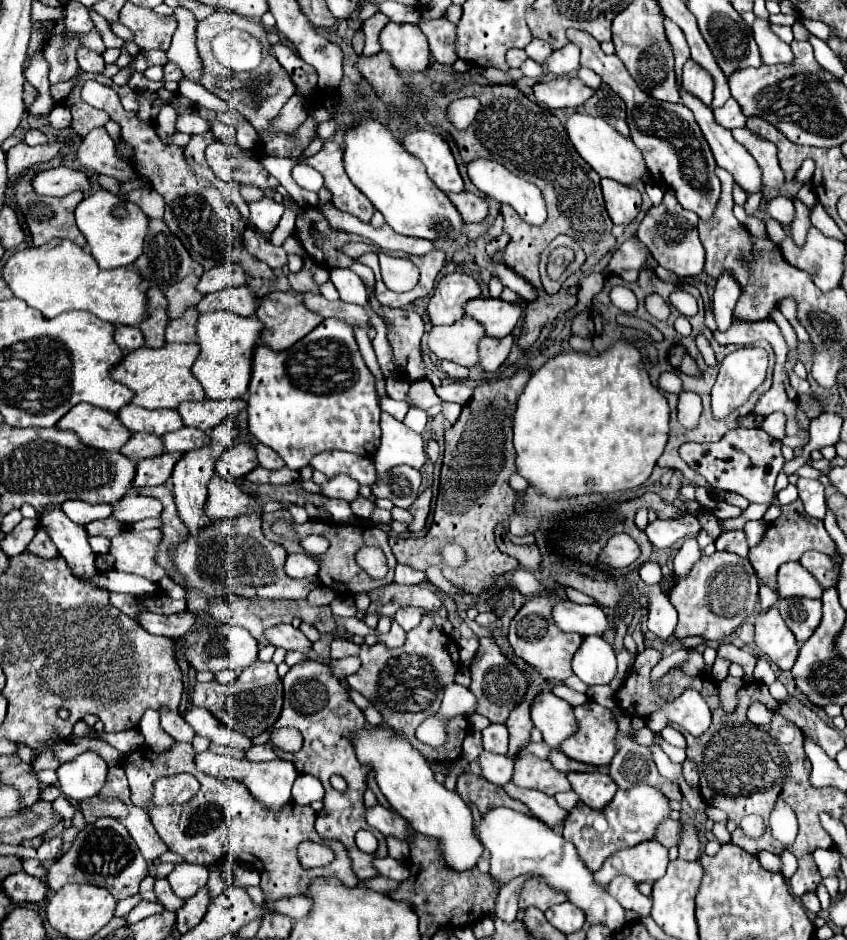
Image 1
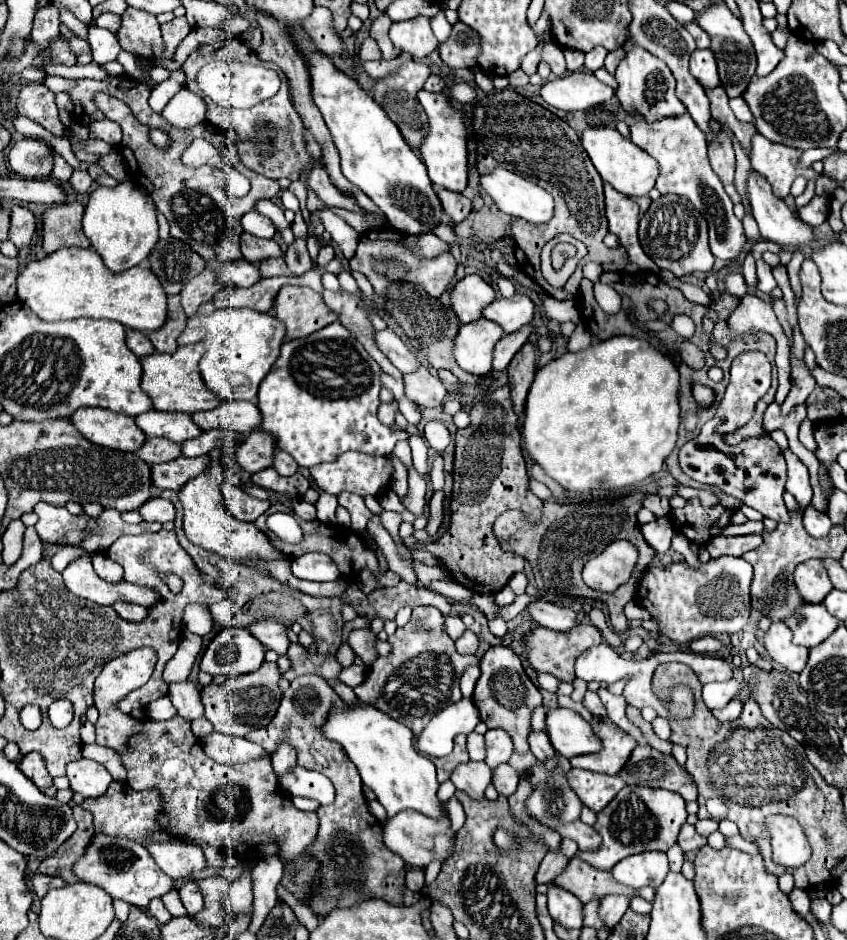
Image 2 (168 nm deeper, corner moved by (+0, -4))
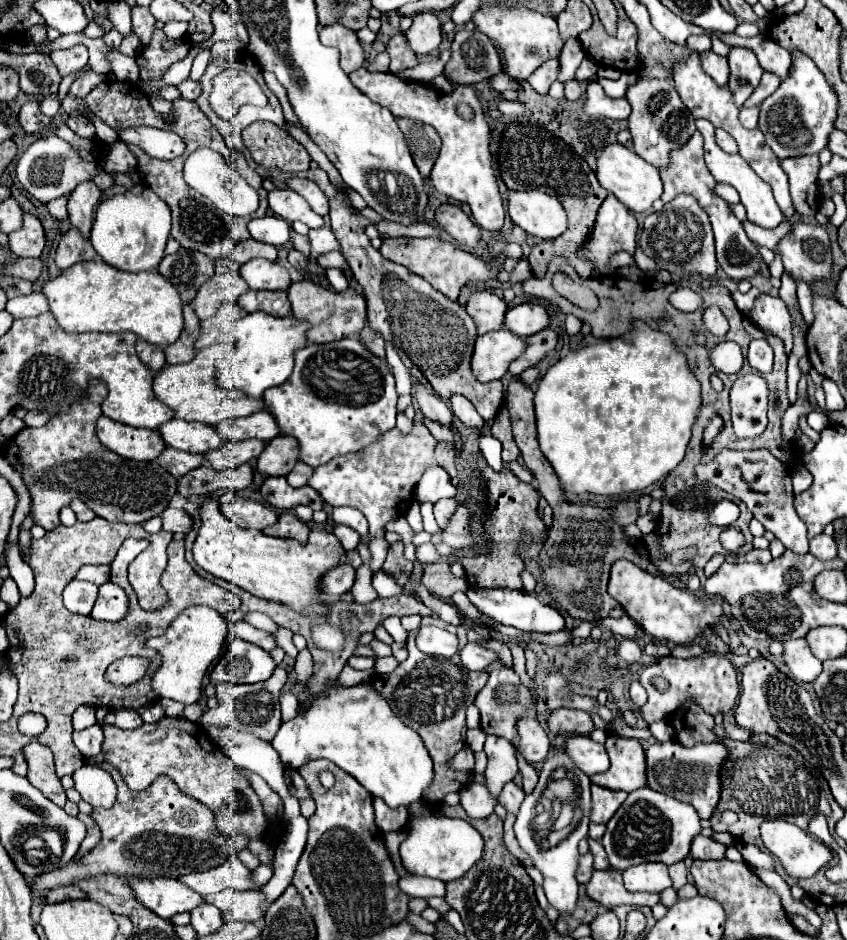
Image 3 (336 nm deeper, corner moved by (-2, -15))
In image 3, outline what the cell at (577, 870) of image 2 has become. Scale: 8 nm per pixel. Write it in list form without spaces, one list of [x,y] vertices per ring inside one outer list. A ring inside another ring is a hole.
[[[594,870],[592,880],[586,884],[586,892],[604,908],[612,908],[618,904],[654,906],[660,902],[658,892],[628,892],[618,870]]]

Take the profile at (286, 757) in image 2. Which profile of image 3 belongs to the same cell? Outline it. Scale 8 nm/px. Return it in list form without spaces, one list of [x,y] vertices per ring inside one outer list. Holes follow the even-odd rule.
[[[338,678],[328,680],[324,694],[316,694],[304,714],[281,724],[272,746],[288,768],[300,768],[316,758],[332,760],[392,808],[422,800],[422,792],[434,776],[432,758],[418,732],[396,718],[390,704],[372,688],[372,682],[340,686]]]

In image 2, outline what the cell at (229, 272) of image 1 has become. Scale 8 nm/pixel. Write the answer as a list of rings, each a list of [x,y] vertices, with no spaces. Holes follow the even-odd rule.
[[[246,259],[230,261],[224,265],[224,269],[218,273],[218,283],[222,287],[252,287],[260,279],[258,267],[248,263]]]

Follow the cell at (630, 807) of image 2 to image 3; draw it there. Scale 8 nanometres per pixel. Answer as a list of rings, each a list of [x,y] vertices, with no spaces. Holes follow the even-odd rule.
[[[640,788],[628,794],[624,804],[606,824],[602,846],[606,848],[610,866],[614,870],[626,870],[644,862],[662,862],[670,866],[690,854],[690,844],[700,834],[700,830],[702,826],[696,808],[668,794],[650,788]]]

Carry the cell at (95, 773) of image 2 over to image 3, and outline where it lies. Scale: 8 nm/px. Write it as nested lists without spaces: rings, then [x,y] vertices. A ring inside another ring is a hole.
[[[82,766],[74,772],[76,790],[82,800],[94,808],[112,808],[116,802],[116,784],[112,776],[100,766]]]

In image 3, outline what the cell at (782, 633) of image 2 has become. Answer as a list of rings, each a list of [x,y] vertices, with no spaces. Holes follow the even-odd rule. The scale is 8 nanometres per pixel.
[[[804,638],[784,642],[784,662],[790,668],[790,676],[798,682],[814,682],[822,672],[822,662],[816,660]]]

